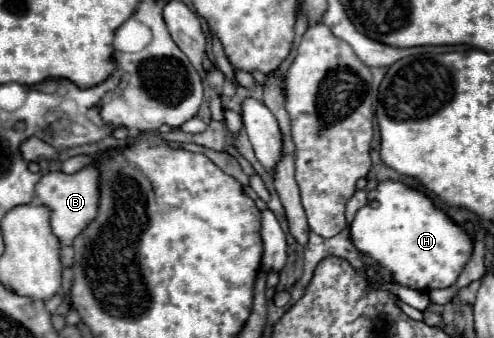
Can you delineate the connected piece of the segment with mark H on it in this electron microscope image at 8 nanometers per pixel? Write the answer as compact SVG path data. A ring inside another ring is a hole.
M392 179L380 181L378 187L368 193L366 205L358 209L350 225L350 233L352 233L354 247L370 255L382 269L390 271L394 283L416 291L426 291L426 293L432 289L444 289L456 285L460 273L464 271L474 251L472 237L458 223L454 223L442 209L438 209L428 195L402 181L392 181Z

